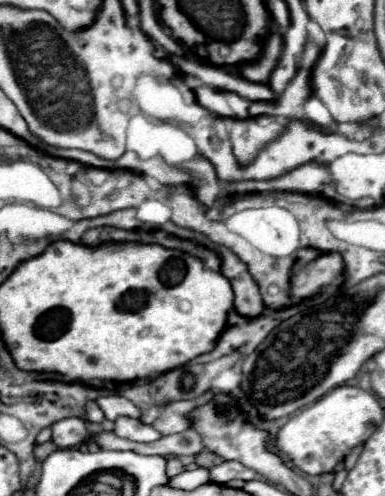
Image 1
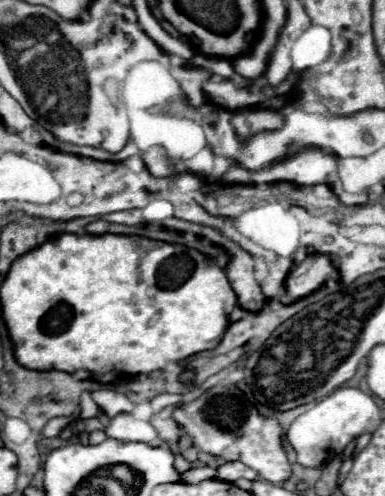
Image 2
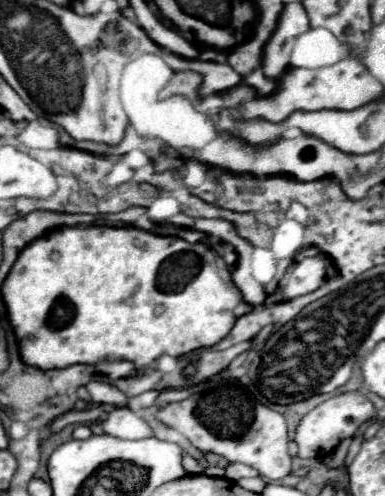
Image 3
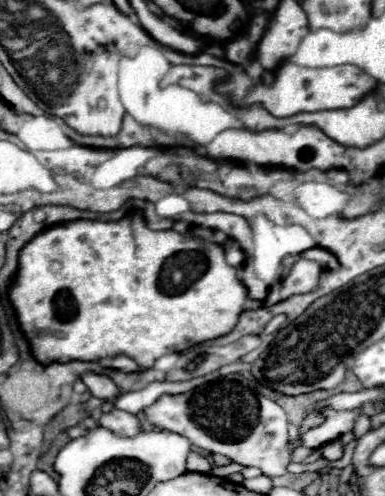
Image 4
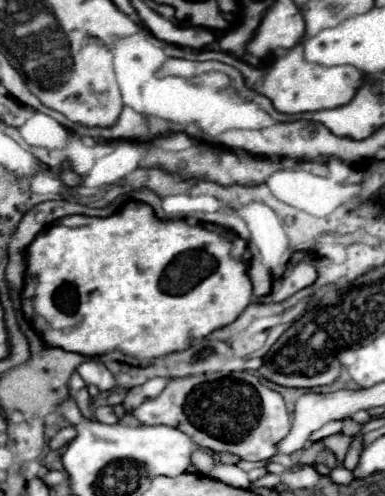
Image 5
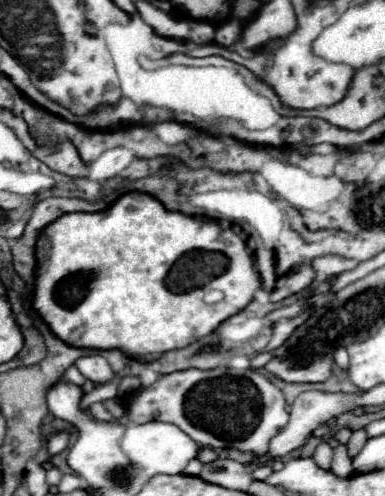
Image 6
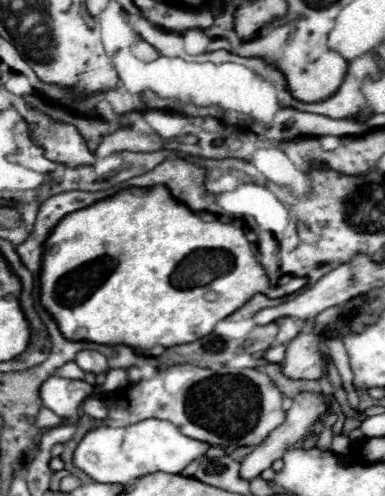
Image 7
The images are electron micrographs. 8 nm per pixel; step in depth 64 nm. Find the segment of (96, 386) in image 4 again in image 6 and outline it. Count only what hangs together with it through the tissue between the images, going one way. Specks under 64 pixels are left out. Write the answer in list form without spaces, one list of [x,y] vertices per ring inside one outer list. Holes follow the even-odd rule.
[[[92,354],[92,356],[82,356],[76,360],[76,368],[94,384],[104,384],[108,380],[114,378],[114,372],[110,368],[110,364],[100,356],[100,354]]]

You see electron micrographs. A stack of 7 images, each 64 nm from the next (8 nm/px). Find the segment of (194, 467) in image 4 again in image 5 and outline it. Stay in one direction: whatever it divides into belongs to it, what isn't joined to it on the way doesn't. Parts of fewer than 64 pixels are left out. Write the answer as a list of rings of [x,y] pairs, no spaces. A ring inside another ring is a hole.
[[[198,448],[198,450],[192,454],[192,464],[194,464],[194,466],[200,470],[200,474],[208,472],[208,468],[212,468],[212,464],[214,464],[212,452]]]

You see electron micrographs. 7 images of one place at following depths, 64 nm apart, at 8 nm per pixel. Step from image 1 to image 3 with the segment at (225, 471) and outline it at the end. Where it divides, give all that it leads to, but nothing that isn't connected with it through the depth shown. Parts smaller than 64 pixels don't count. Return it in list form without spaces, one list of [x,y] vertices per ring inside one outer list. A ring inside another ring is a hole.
[[[228,464],[228,468],[226,468],[226,478],[230,478],[230,480],[252,478],[252,476],[258,476],[258,472],[246,464]]]

